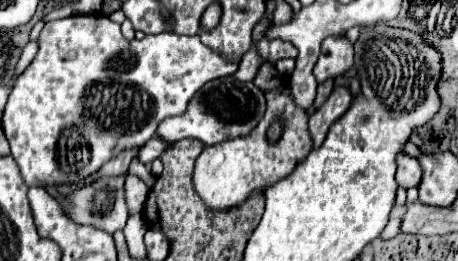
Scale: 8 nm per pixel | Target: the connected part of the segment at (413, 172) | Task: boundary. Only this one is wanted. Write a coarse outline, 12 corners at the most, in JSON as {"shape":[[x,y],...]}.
{"shape":[[408,154],[398,158],[398,184],[418,188],[422,170]]}

